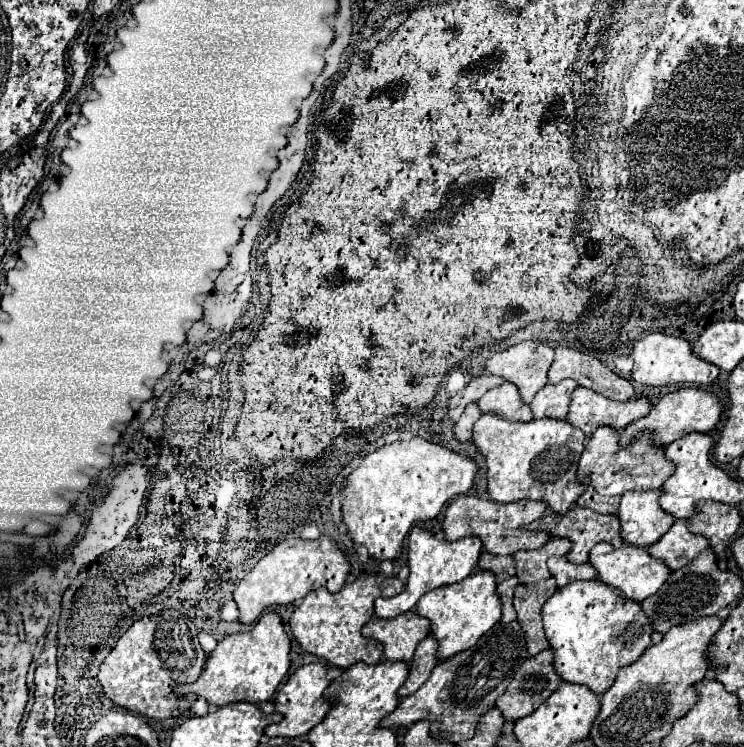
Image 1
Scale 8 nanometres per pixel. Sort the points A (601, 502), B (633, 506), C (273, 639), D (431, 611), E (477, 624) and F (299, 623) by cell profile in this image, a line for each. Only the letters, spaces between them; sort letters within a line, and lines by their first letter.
A
B
C
D E
F

